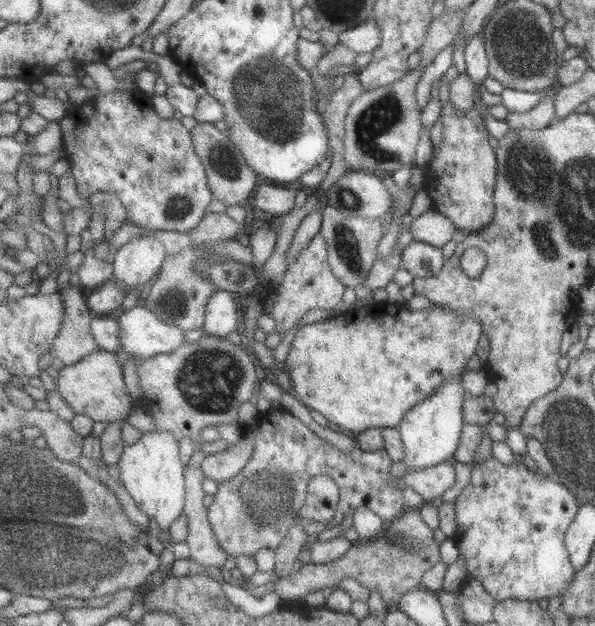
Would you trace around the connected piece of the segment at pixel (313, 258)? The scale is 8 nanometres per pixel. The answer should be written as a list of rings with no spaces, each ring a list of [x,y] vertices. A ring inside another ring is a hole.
[[[321,235],[310,241],[308,249],[296,257],[296,261],[288,265],[281,281],[270,287],[268,296],[276,296],[274,309],[270,317],[276,321],[276,332],[284,337],[289,330],[298,324],[298,321],[310,310],[319,309],[329,311],[342,302],[346,292],[346,285],[337,277],[329,265],[329,245]]]

